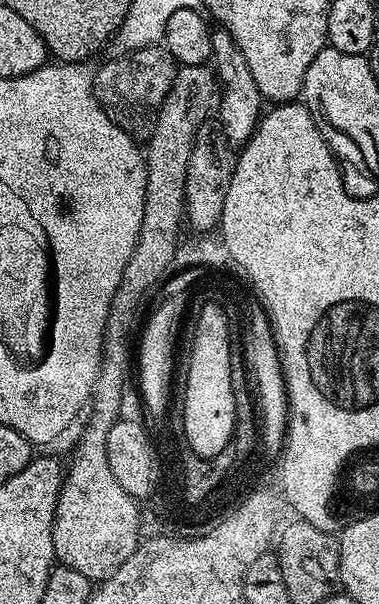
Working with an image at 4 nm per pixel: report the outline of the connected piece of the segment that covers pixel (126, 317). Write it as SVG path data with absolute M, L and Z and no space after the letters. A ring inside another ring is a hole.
M180 66L173 77L173 85L159 110L151 138L145 143L147 184L145 185L145 213L141 233L137 237L135 253L121 285L111 302L107 328L103 334L103 360L97 373L95 388L91 390L89 412L91 416L79 435L79 444L71 455L71 464L65 467L59 500L53 521L53 549L62 566L85 573L92 581L102 581L112 575L116 564L131 551L135 539L135 509L123 494L113 469L109 469L107 442L109 429L121 417L123 407L123 378L127 375L127 362L133 355L127 352L127 338L131 335L131 322L143 303L143 294L171 267L175 259L175 242L179 239L179 222L185 219L185 181L189 173L189 157L197 129L208 122L217 95L217 75L210 66Z

